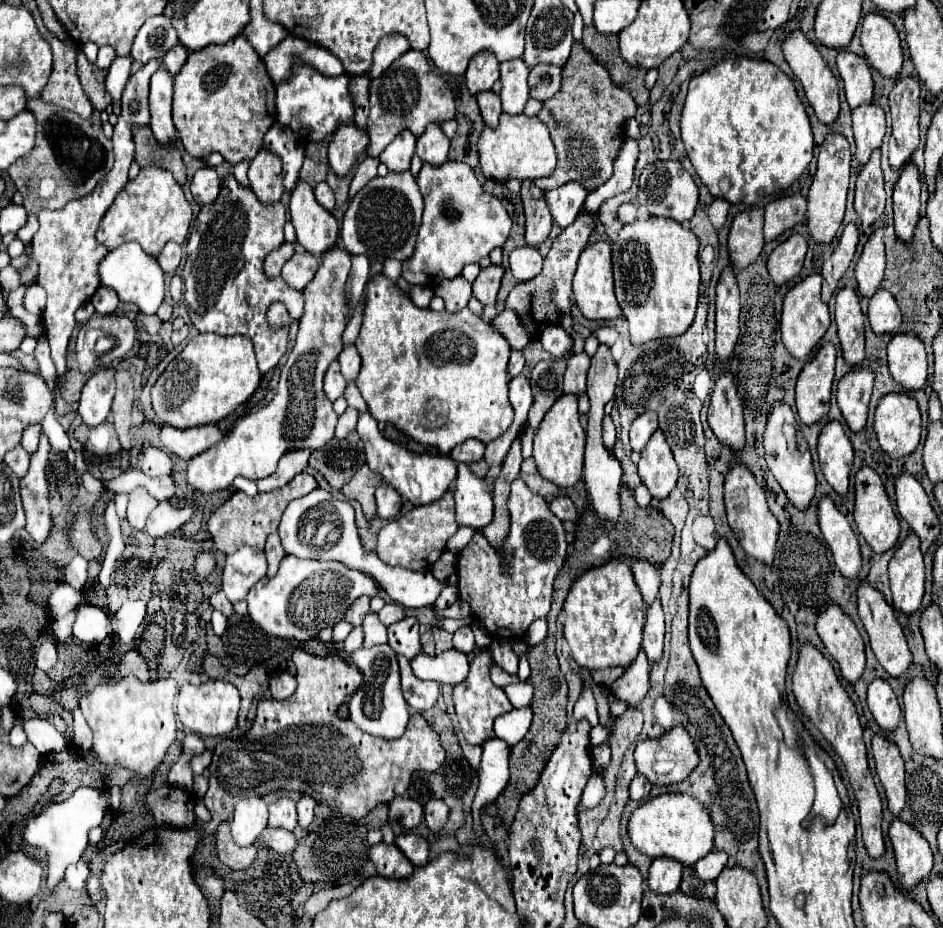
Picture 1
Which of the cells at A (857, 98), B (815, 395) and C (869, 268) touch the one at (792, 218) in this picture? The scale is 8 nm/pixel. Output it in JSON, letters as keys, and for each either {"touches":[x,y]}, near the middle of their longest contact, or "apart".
{"A":"apart","B":"apart","C":"apart"}

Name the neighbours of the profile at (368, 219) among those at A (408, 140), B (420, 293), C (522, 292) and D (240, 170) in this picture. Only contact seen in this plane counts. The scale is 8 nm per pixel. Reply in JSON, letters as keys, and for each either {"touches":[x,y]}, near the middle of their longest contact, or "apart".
{"A":{"touches":[399,171]},"B":"apart","C":"apart","D":"apart"}

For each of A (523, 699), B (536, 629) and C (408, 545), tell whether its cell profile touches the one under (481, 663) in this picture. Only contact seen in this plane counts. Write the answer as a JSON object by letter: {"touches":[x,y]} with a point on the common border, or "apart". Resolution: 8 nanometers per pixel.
{"A":{"touches":[507,697]},"B":"apart","C":"apart"}

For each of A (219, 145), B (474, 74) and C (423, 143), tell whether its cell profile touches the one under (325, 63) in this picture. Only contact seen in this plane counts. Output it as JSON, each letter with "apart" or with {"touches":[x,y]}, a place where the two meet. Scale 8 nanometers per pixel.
{"A":{"touches":[267,72]},"B":"apart","C":"apart"}

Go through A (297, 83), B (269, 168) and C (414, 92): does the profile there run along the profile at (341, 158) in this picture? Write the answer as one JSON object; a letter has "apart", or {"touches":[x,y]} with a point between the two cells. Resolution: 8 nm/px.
{"A":{"touches":[340,127]},"B":"apart","C":{"touches":[368,142]}}

